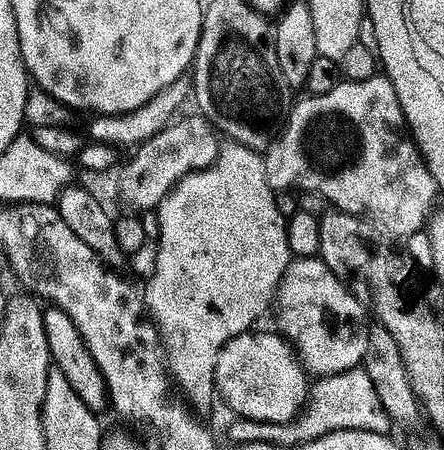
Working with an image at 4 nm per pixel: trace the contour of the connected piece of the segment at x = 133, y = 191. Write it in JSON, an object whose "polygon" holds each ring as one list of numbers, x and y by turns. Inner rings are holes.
{"polygon":[[180,117,162,130,153,140,141,148,141,152,119,174,119,194,123,202,135,212,155,212,159,205,171,195,173,188,181,180,199,170,207,170,219,158,221,135,206,118]]}

